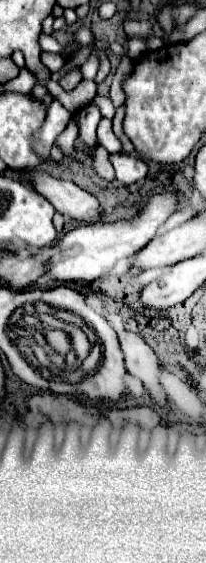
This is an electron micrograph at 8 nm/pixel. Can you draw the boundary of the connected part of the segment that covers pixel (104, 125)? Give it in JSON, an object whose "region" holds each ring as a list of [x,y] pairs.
{"region":[[[101,119],[101,121],[99,121],[97,137],[99,137],[99,145],[103,145],[109,153],[121,151],[121,141],[115,137],[115,133],[113,133],[113,129],[111,129],[111,121],[109,121],[109,119]]]}

